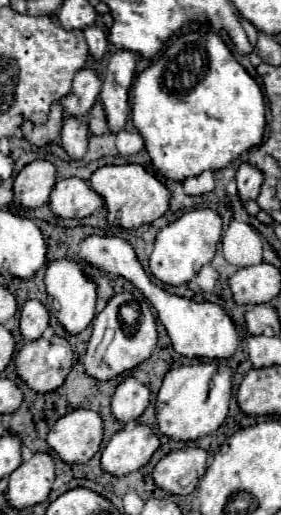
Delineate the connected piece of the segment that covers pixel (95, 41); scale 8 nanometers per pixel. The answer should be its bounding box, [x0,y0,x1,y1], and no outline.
[83,24,107,60]

